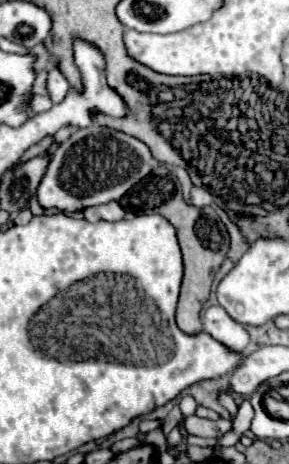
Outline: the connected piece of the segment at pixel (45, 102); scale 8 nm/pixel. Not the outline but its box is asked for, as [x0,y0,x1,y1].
[24,93,52,113]

